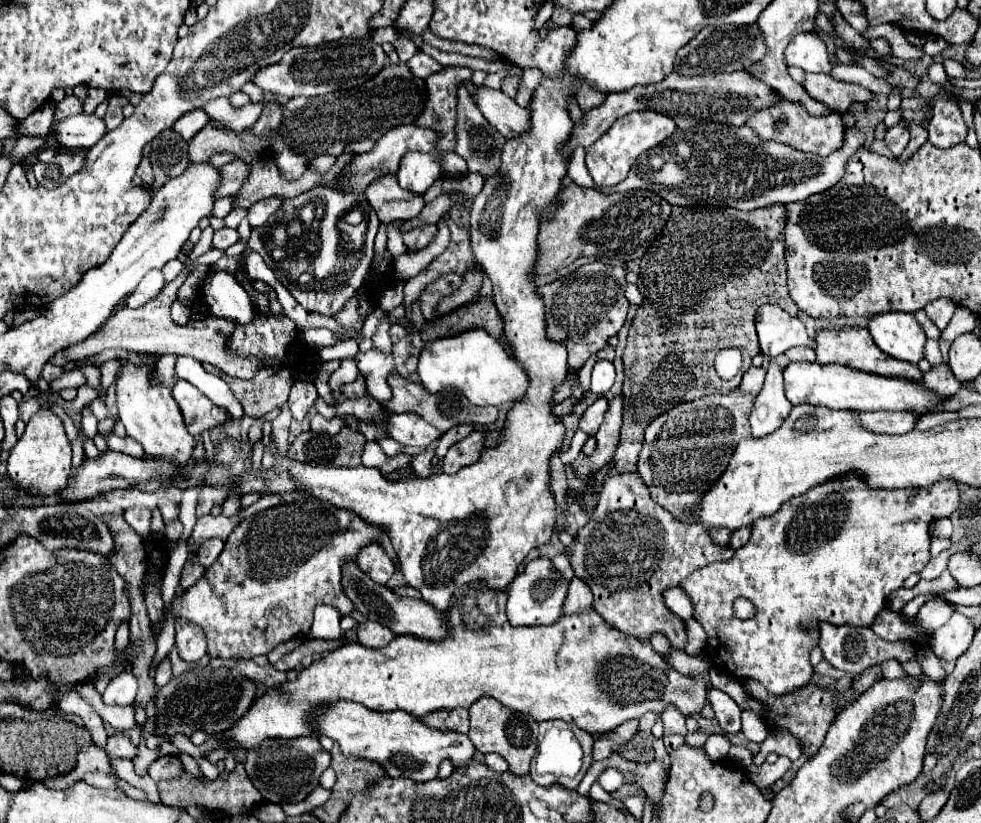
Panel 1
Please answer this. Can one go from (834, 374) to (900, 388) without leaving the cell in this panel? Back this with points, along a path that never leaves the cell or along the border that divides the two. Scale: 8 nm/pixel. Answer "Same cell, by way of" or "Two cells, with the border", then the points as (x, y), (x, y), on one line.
Same cell, by way of (867, 385)

